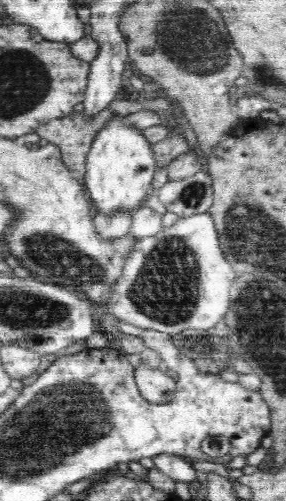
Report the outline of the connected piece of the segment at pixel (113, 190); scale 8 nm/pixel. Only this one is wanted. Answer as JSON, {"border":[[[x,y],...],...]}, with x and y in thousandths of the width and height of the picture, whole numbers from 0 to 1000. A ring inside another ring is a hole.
{"border":[[[402,228],[336,265],[297,315],[294,371],[308,377],[322,407],[336,411],[343,425],[385,427],[483,419],[493,399],[531,375],[531,355],[538,355],[545,327],[538,301],[524,297],[524,281],[497,265],[497,257],[479,257],[441,246],[434,236],[441,236],[441,230]]]}

